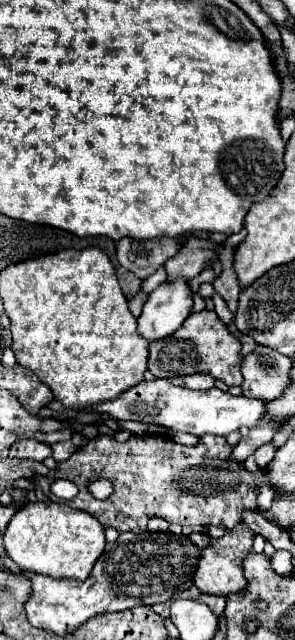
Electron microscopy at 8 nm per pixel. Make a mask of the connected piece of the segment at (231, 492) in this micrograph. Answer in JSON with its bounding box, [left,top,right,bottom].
[33,434,261,532]

